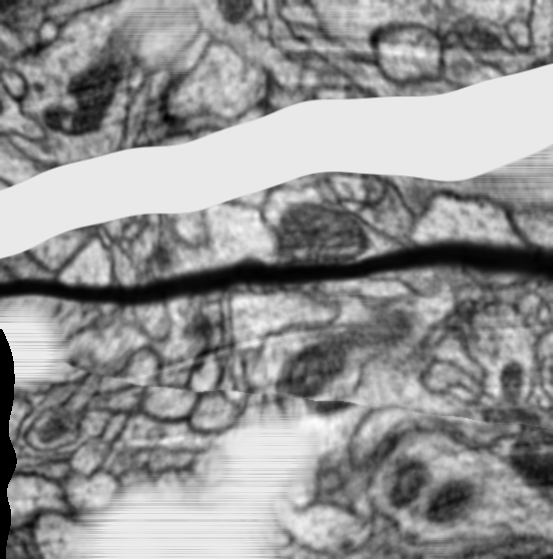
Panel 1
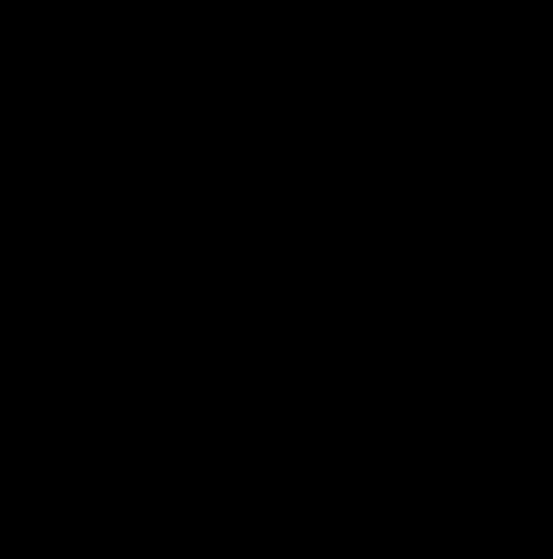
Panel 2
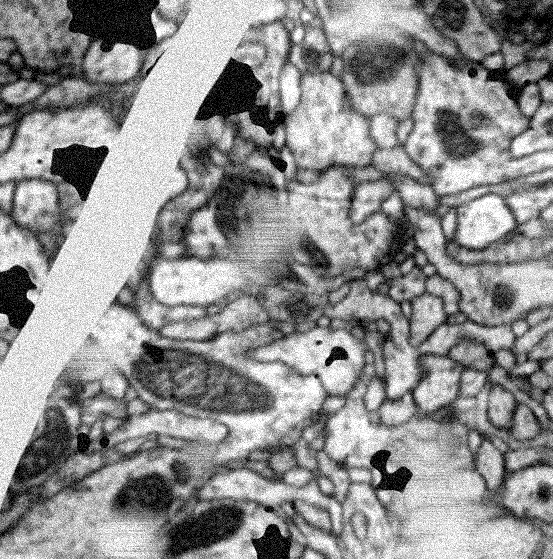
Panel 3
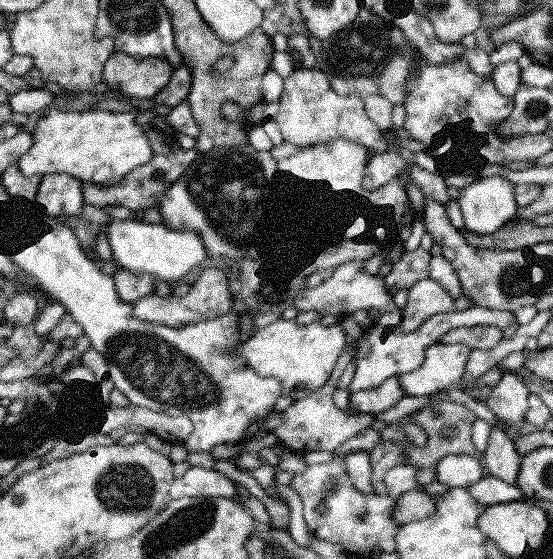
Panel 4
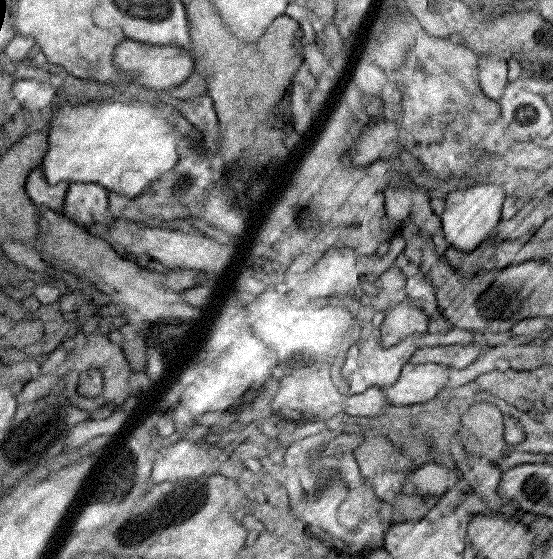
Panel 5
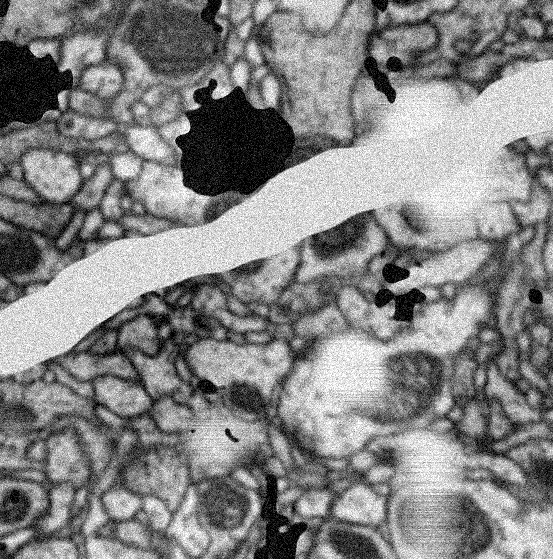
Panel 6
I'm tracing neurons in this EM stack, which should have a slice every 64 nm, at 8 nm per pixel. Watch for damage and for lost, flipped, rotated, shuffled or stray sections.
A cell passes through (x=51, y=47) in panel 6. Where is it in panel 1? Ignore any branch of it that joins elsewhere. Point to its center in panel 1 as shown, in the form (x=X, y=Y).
(x=15, y=85)

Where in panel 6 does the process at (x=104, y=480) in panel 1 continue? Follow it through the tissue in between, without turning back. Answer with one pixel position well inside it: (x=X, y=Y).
(x=121, y=504)

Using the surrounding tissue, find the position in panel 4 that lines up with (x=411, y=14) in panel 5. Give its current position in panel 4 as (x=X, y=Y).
(x=416, y=49)

